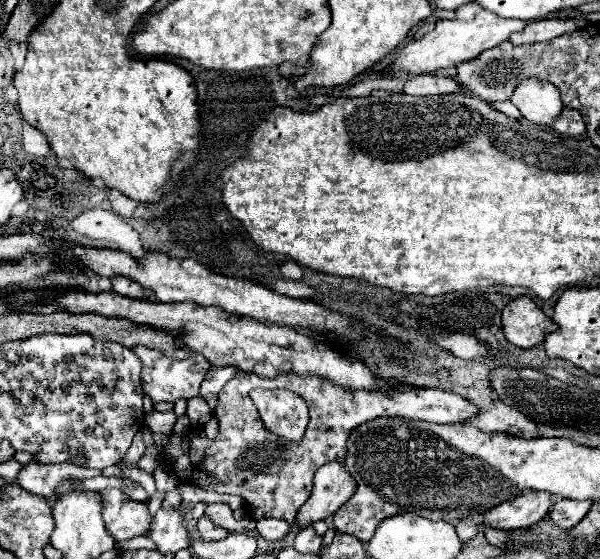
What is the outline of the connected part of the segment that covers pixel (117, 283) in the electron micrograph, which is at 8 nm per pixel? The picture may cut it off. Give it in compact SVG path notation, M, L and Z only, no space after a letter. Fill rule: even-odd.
M114 276L110 278L112 282L112 292L122 294L122 296L132 296L132 298L142 298L142 286L130 278L124 276Z

